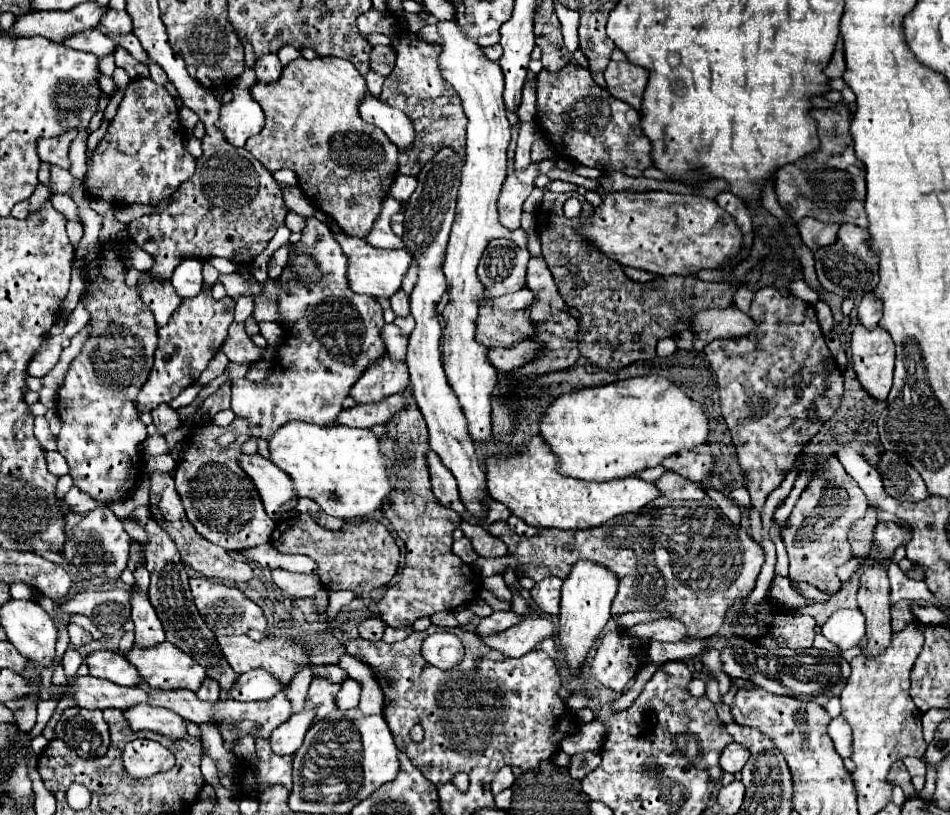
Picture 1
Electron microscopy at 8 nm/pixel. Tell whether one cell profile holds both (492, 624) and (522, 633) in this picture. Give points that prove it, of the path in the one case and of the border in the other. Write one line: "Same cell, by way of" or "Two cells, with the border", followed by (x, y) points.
Two cells, with the border (482, 639), (492, 636), (493, 634), (500, 634), (501, 632), (508, 630), (510, 627), (516, 626), (518, 623), (522, 622), (523, 617)

